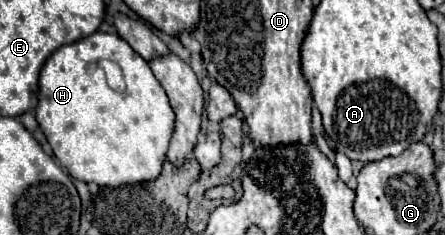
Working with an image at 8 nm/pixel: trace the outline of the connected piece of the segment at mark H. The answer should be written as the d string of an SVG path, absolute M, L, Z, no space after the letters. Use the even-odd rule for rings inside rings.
M95 32L85 40L61 46L49 56L39 76L39 104L35 108L35 118L51 144L55 158L73 178L109 188L145 182L159 176L175 120L169 98L149 64L123 38L107 32ZM95 66L105 72L105 82L115 90L113 94L101 94L95 88L95 78L87 78L87 70L91 72Z

